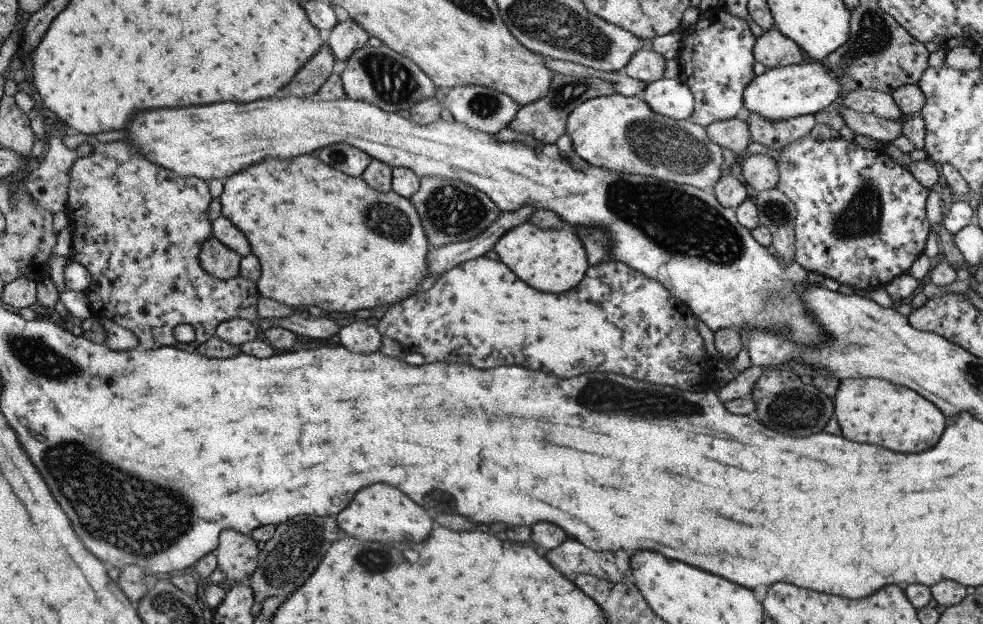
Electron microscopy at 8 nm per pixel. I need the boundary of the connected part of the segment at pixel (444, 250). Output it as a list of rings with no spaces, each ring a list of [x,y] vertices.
[[[522,206],[516,212],[503,212],[484,233],[468,241],[451,243],[442,247],[434,247],[428,252],[428,274],[441,274],[487,254],[492,255],[496,242],[516,226],[528,222],[536,212],[534,206]]]

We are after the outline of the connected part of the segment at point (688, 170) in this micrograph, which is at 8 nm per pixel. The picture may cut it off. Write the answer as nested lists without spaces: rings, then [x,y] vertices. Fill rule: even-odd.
[[[615,93],[586,100],[566,120],[566,133],[572,140],[576,154],[591,166],[664,182],[693,185],[698,189],[712,190],[720,180],[723,169],[723,148],[708,138],[704,127],[688,120],[674,120],[655,114],[644,100]]]

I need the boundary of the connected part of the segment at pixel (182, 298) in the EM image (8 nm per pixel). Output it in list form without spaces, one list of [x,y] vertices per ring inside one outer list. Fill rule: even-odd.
[[[64,132],[62,142],[72,151],[82,144],[92,146],[91,154],[77,157],[72,164],[65,214],[72,240],[70,258],[90,272],[91,284],[85,294],[96,318],[106,317],[130,330],[138,338],[139,347],[146,352],[173,346],[190,353],[215,336],[218,326],[224,322],[238,318],[253,323],[259,318],[257,302],[261,296],[257,284],[240,276],[219,280],[200,266],[200,250],[208,238],[214,237],[208,212],[213,200],[209,182],[194,176],[179,176],[175,171],[158,166],[125,141],[100,142],[95,135]],[[180,324],[190,324],[194,328],[194,342],[183,344],[174,340],[173,330]]]

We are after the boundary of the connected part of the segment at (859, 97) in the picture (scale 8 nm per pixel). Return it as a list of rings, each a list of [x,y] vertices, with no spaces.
[[[860,88],[844,93],[839,100],[844,108],[850,108],[858,113],[873,113],[879,118],[886,118],[886,120],[904,119],[904,115],[898,110],[892,95],[887,93]]]

